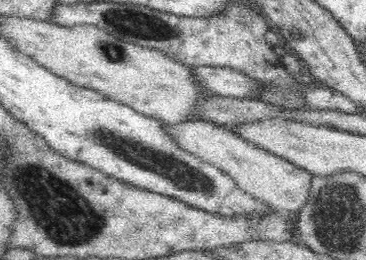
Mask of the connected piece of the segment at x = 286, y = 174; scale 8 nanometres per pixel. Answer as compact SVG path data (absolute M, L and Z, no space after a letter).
M193 119L176 124L165 124L164 130L172 135L172 140L183 151L218 167L235 180L239 189L266 203L274 211L294 215L305 205L313 174L251 144L226 126L212 121Z

